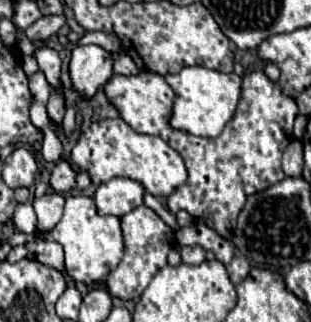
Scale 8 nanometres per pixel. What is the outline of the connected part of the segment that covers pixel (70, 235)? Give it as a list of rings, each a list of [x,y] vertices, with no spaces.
[[[69,196],[65,202],[65,214],[61,222],[51,230],[49,236],[29,236],[29,240],[57,240],[65,250],[67,274],[85,284],[93,284],[105,278],[123,258],[123,238],[117,216],[101,216],[93,198]]]

